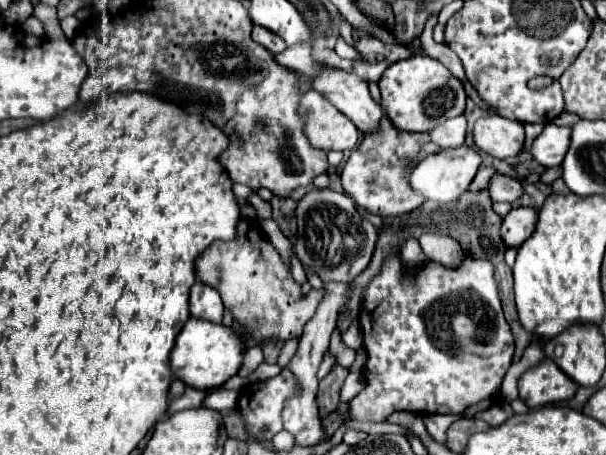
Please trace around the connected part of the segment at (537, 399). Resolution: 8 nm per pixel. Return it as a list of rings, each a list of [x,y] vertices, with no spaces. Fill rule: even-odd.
[[[542,359],[538,367],[532,367],[526,375],[522,375],[522,379],[518,379],[520,399],[530,409],[570,399],[576,389],[578,385],[550,359]]]

